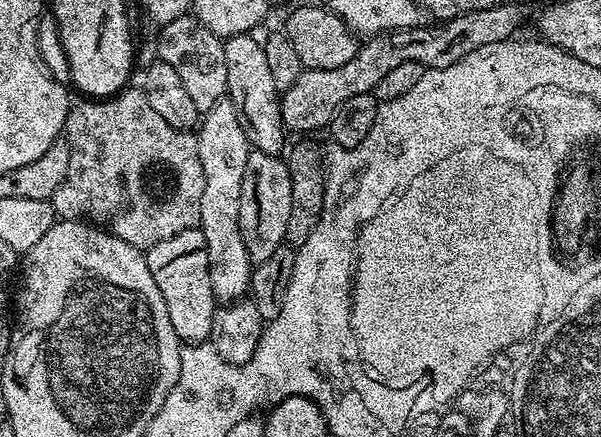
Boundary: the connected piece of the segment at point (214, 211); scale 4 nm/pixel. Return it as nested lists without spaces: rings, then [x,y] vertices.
[[[219,100],[209,112],[203,113],[196,132],[198,158],[202,158],[202,214],[199,230],[206,238],[206,254],[210,266],[210,286],[217,301],[231,302],[241,299],[252,283],[253,262],[246,254],[240,229],[240,203],[242,202],[242,174],[246,174],[246,158],[250,145],[242,130],[242,122],[234,118],[231,101]]]

